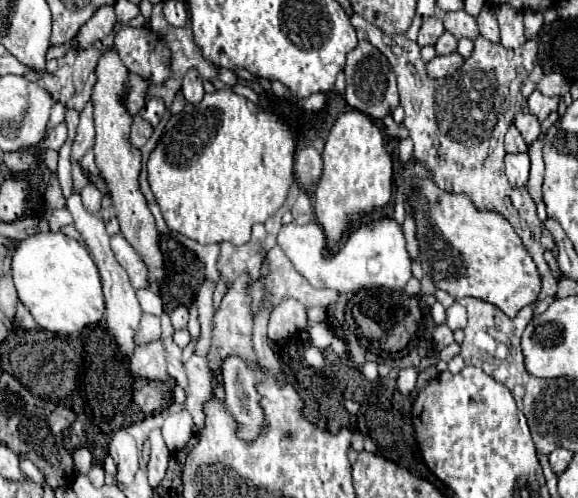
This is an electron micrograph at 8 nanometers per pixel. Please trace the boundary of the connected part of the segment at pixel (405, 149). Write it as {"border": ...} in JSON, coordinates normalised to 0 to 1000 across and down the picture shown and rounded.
{"border":[[[708,277],[690,285],[690,321],[694,329],[704,329],[715,317],[715,285]]]}

